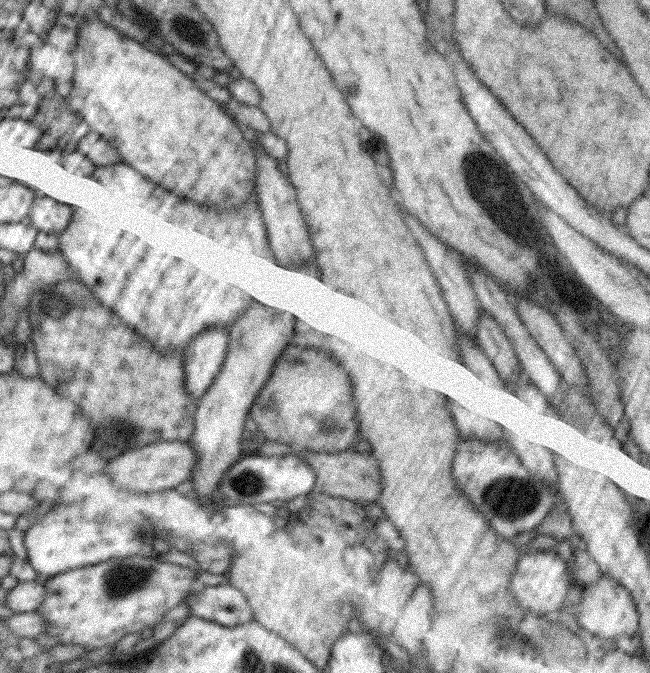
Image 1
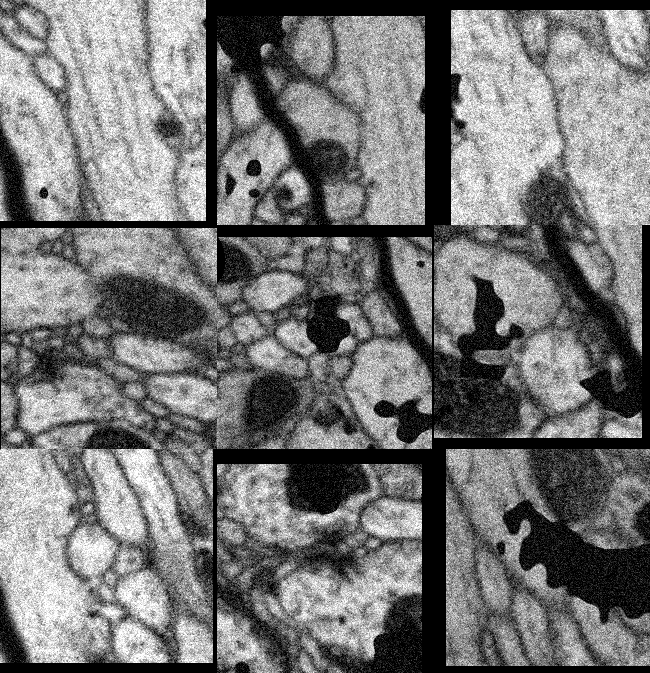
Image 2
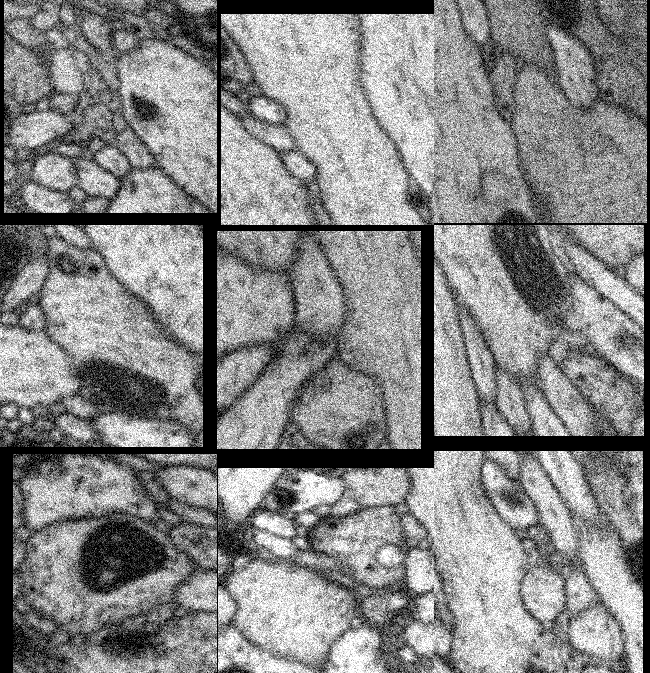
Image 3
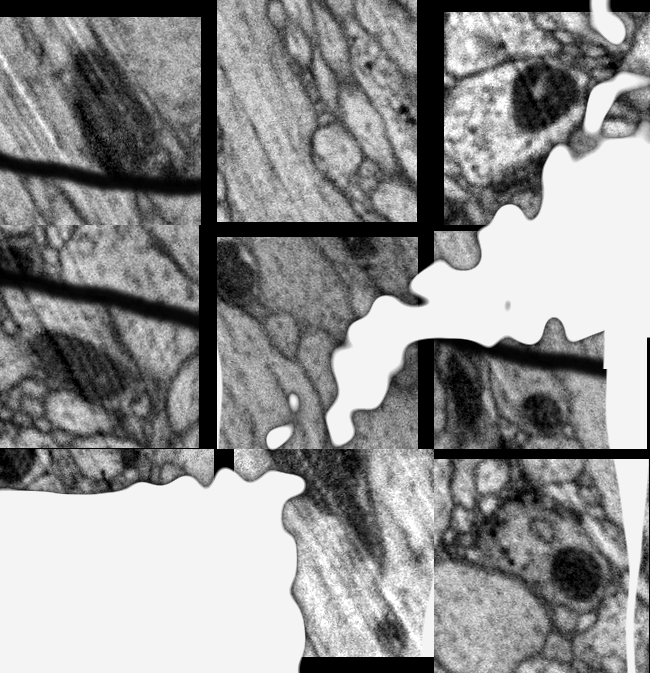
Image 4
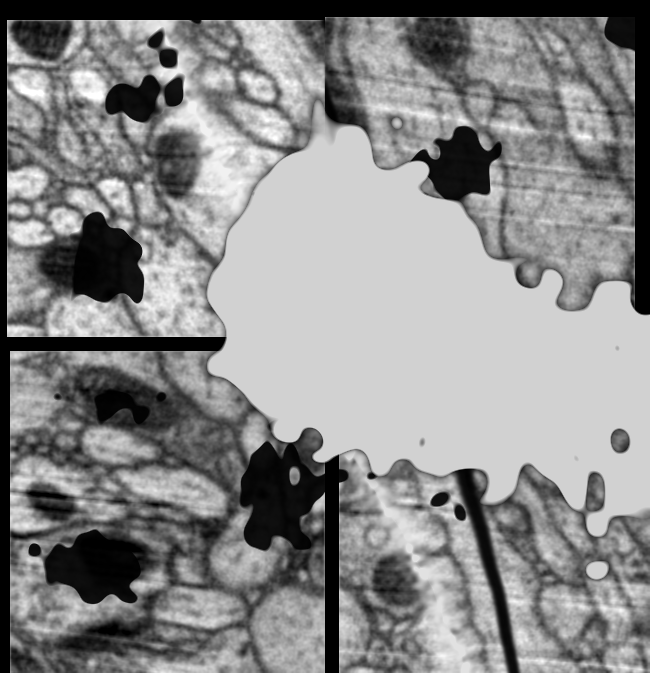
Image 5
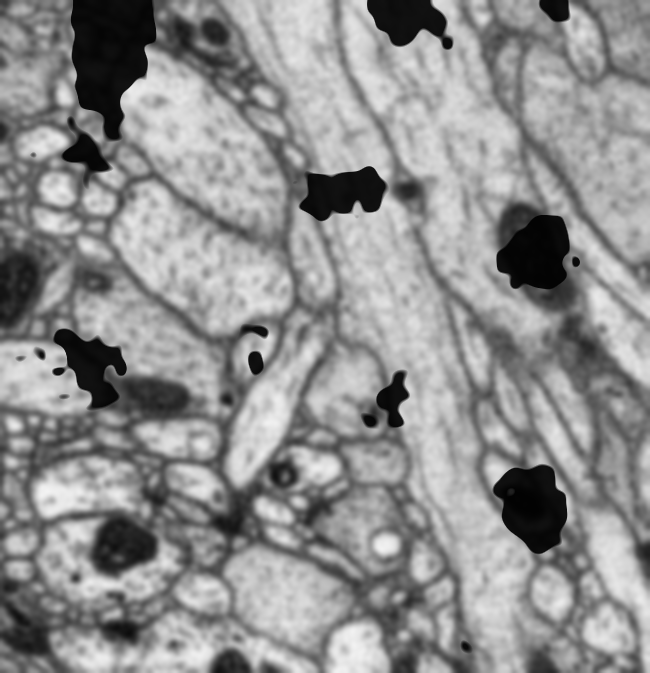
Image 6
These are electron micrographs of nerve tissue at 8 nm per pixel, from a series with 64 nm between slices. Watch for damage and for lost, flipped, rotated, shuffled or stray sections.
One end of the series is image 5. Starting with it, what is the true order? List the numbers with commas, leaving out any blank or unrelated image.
5, 4, 2, 3, 6, 1

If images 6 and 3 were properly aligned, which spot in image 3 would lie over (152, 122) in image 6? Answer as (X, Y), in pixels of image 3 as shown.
(156, 110)

